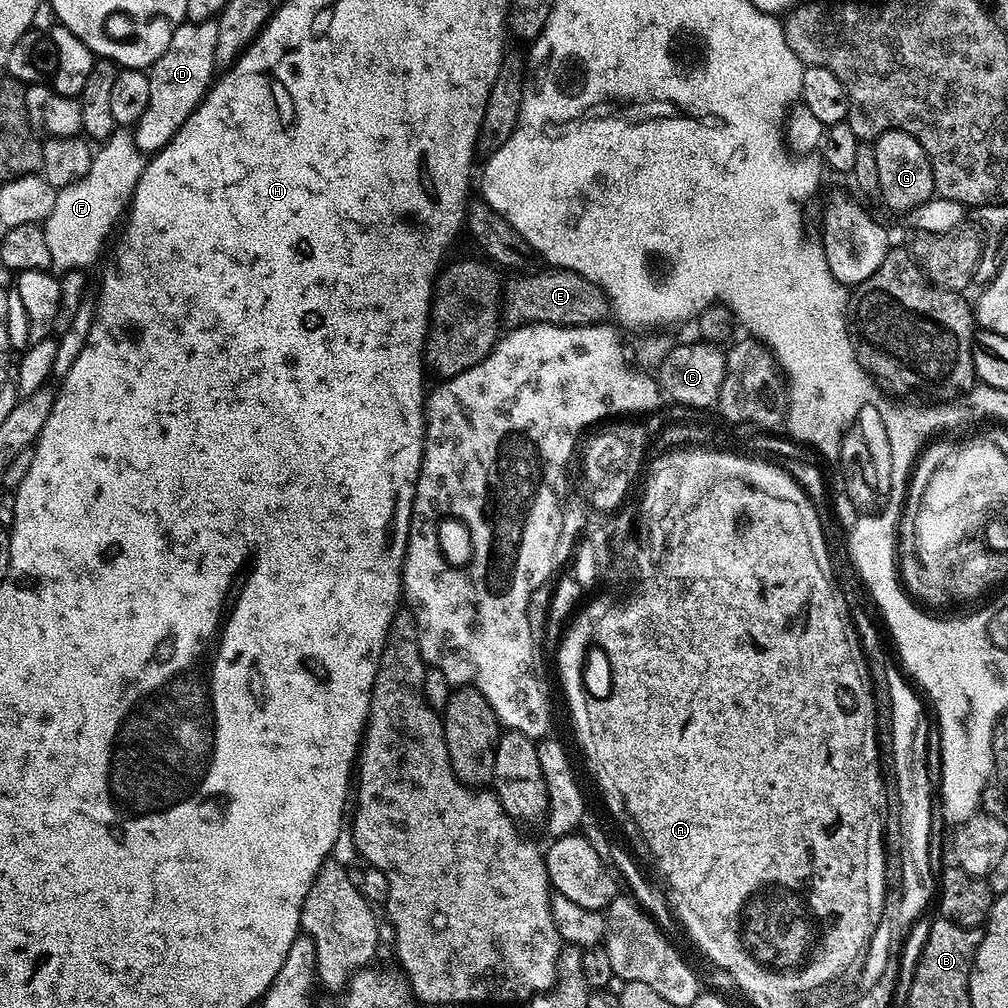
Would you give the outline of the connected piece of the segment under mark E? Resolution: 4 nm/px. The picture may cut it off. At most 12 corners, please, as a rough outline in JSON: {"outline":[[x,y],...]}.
{"outline":[[551,266],[502,288],[502,320],[563,328],[607,321],[608,296]]}

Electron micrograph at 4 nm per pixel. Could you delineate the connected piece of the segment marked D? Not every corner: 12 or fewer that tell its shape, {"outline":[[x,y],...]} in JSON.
{"outline":[[216,20],[178,26],[147,69],[134,126],[145,154],[165,148],[218,68]]}

